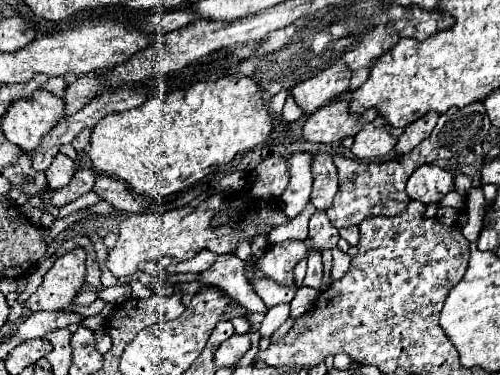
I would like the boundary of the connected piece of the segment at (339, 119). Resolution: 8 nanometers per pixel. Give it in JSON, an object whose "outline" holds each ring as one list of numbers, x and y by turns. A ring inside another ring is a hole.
{"outline":[[331,100,329,104,321,106,319,110,315,110,315,112,305,120,303,136,305,136,305,140,309,140,309,142,339,142,339,140,343,140,345,136,357,134,357,130,361,130,363,124,373,122,377,116,379,116,377,110,365,110,365,112,361,112,361,114,351,114,347,100]]}

